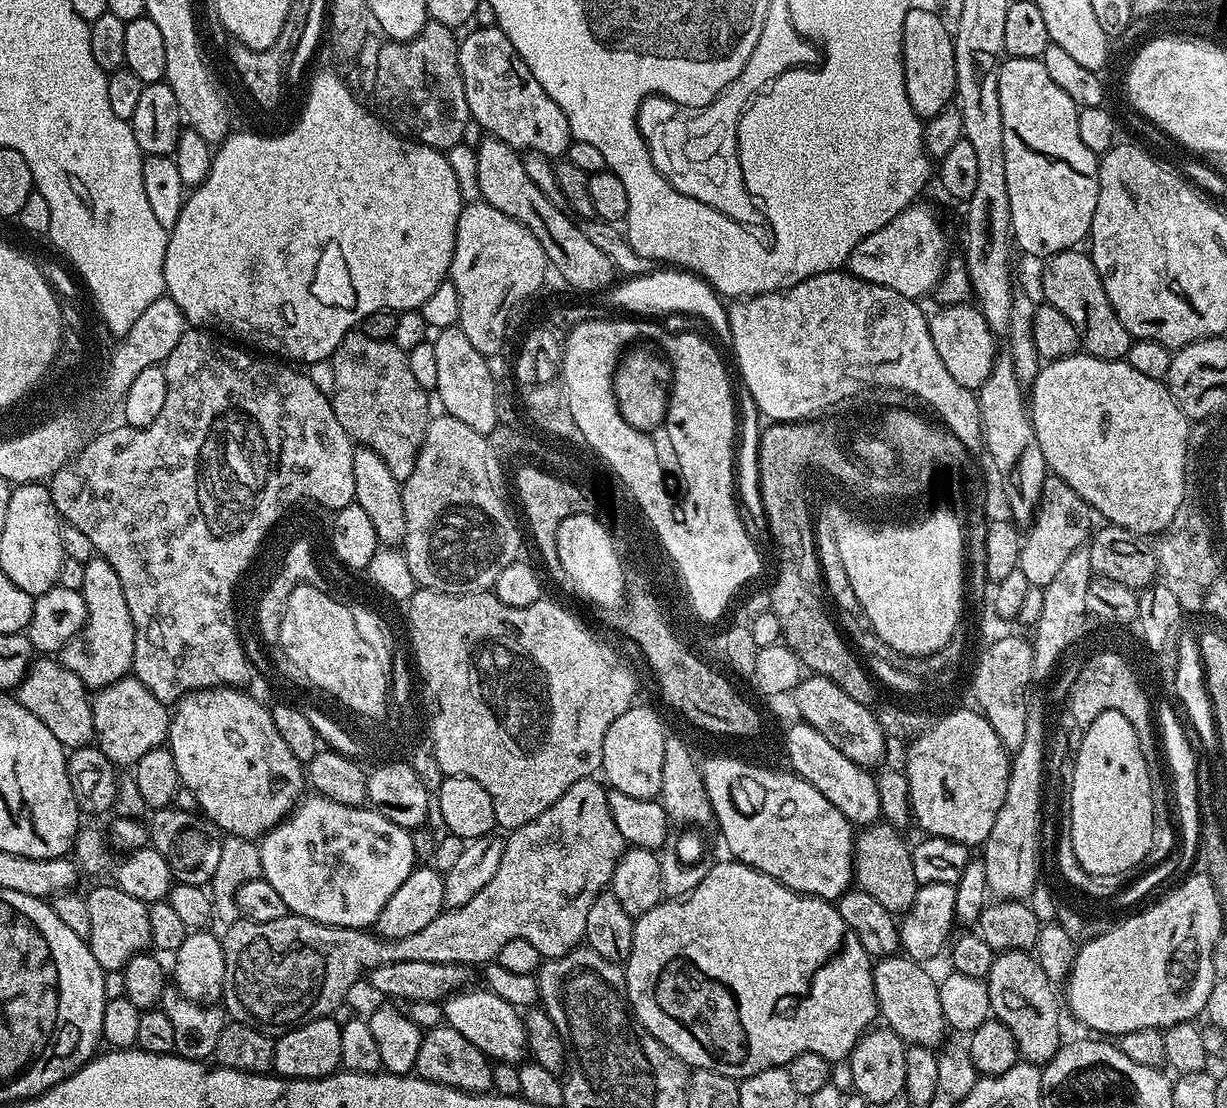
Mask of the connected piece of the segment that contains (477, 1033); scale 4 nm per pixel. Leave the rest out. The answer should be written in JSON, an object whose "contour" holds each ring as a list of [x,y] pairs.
{"contour":[[[489,990],[468,991],[449,995],[443,1001],[443,1019],[447,1027],[458,1030],[462,1038],[474,1042],[474,1046],[478,1046],[478,1050],[482,1050],[482,1054],[486,1054],[489,1060],[501,1064],[519,1065],[525,1059],[528,1039],[518,1008]]]}

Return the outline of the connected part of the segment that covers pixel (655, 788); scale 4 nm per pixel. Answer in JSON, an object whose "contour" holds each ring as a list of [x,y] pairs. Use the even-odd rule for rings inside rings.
{"contour":[[[639,706],[628,708],[626,714],[616,719],[610,730],[606,730],[606,742],[602,742],[600,767],[607,787],[622,790],[622,794],[631,794],[634,798],[657,799],[662,786],[662,746],[665,735],[664,724],[654,709]]]}

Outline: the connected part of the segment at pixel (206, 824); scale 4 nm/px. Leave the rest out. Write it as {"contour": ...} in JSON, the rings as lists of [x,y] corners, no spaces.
{"contour":[[[175,806],[155,809],[151,816],[152,821],[146,824],[151,847],[156,848],[162,858],[166,858],[173,881],[178,884],[207,885],[221,860],[225,833],[200,812],[187,812]]]}

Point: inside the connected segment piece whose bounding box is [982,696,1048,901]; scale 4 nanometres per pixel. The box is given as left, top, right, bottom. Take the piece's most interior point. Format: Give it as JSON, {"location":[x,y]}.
{"location":[1012,850]}

